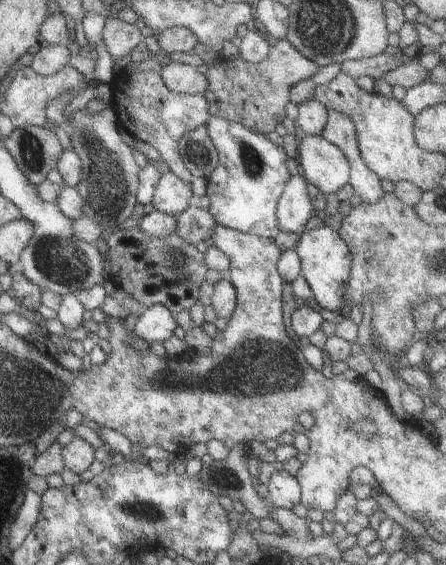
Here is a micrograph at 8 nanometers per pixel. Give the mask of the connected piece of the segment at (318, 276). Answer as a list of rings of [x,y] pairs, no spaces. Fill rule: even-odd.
[[[327,225],[305,230],[294,249],[300,258],[301,274],[307,280],[319,306],[331,311],[341,310],[346,298],[346,284],[352,271],[352,252],[338,231]]]

